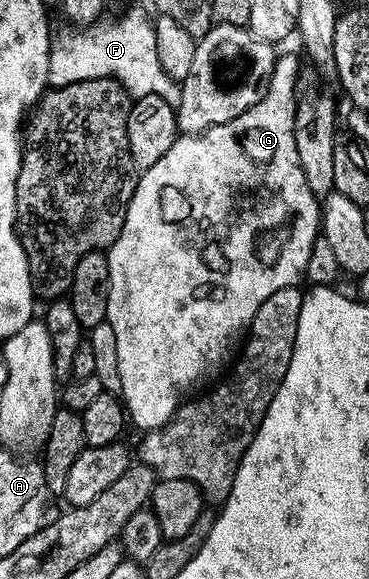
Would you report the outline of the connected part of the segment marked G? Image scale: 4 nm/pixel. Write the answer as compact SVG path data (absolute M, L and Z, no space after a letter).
M281 54L274 65L270 85L262 101L258 101L258 105L234 117L234 121L224 123L220 127L212 127L203 135L181 134L174 141L174 145L170 145L166 157L161 157L155 165L150 165L150 169L137 178L136 192L126 209L126 221L122 225L122 233L106 252L110 265L110 293L106 322L110 325L110 329L114 329L114 337L118 340L119 394L122 396L131 426L133 423L134 426L141 427L141 432L160 430L171 421L172 416L180 410L189 396L215 384L229 370L238 351L236 338L239 335L241 338L252 326L252 318L254 313L258 313L262 301L266 301L270 293L278 293L278 289L297 286L301 282L299 279L308 271L312 250L315 249L316 239L318 243L318 236L322 231L322 207L302 173L302 165L298 161L298 145L294 141L294 117L298 84L301 79L299 61L292 55Z

